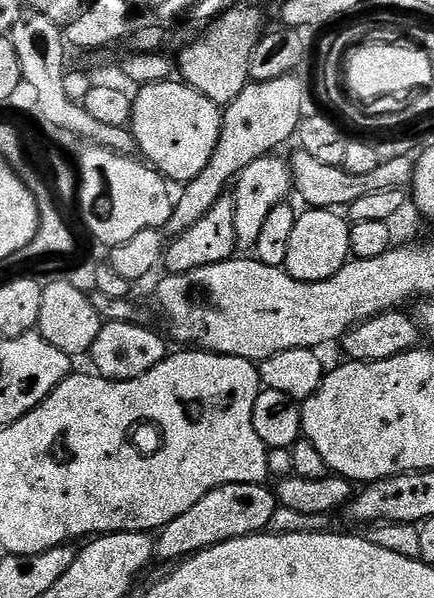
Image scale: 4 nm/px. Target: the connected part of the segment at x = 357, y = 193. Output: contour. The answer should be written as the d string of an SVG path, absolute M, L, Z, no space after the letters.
M298 150L294 157L289 157L288 163L290 172L294 176L293 191L302 195L302 200L306 203L307 209L328 208L331 210L349 209L352 202L366 197L367 194L380 194L380 190L403 190L409 189L414 183L415 157L405 154L400 158L392 158L391 161L381 161L376 166L376 170L368 174L348 174L346 169L336 166L324 166L317 158L312 158L312 154Z

